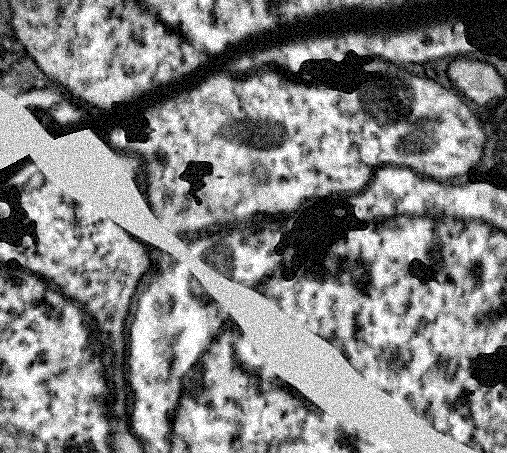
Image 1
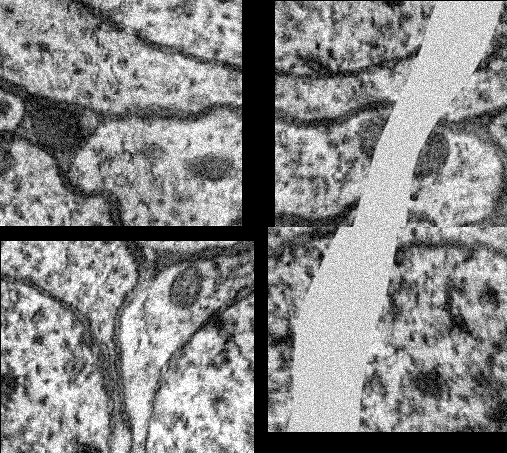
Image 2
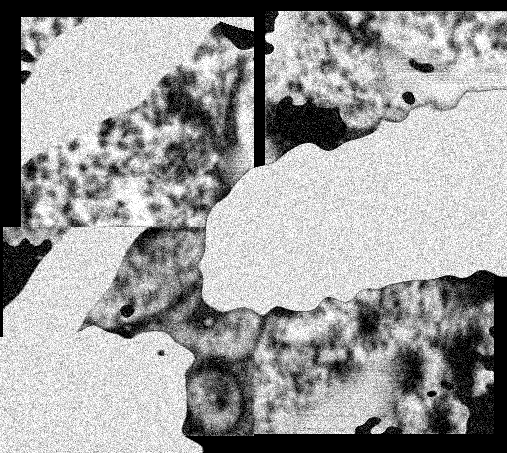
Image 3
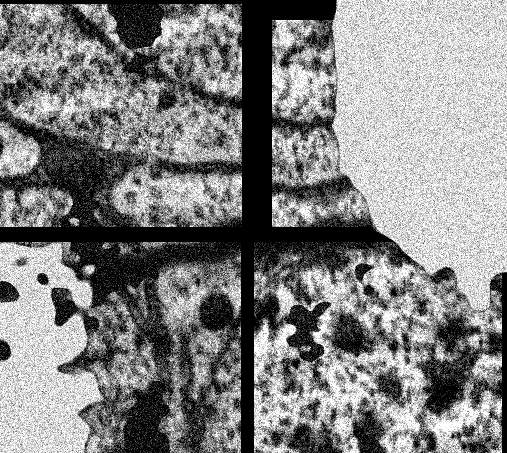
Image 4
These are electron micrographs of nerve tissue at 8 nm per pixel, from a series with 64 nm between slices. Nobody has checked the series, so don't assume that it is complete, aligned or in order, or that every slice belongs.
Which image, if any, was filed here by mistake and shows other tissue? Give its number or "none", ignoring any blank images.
none

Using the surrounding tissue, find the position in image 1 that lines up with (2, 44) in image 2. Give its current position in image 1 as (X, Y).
(74, 66)

